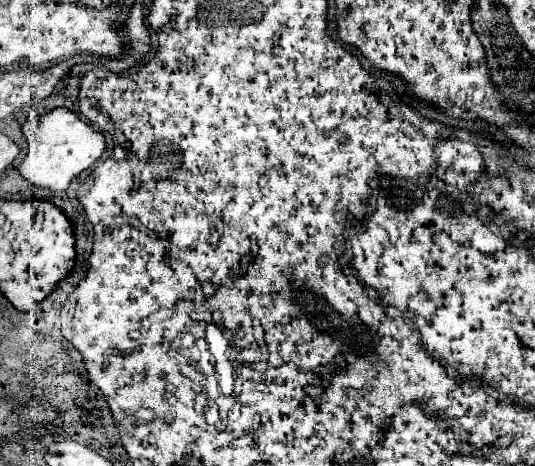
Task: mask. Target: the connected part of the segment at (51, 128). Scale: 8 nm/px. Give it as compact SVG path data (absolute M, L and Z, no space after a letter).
M55 108L39 120L35 138L31 140L29 152L19 170L35 186L65 190L69 188L73 178L77 178L83 170L91 168L97 160L101 160L105 150L105 136L101 132L95 132L89 124L81 122L71 110Z

